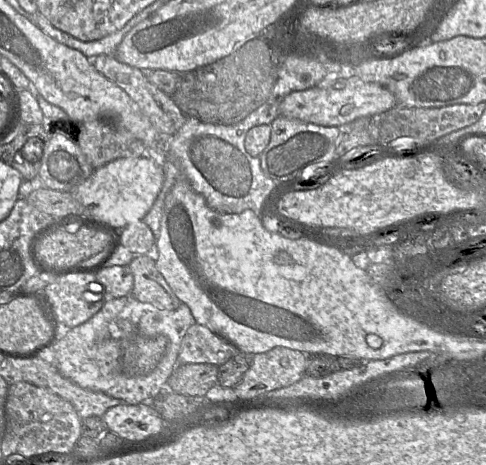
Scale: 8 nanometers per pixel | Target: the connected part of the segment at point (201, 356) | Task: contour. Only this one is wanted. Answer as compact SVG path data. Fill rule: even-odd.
M195 323L182 339L178 364L212 364L219 367L239 352L226 339Z

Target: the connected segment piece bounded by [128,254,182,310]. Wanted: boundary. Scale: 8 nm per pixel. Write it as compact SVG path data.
M135 255L128 265L133 274L133 288L131 296L142 303L148 303L160 310L175 310L182 303L173 293L164 277L156 268L156 263L145 255Z

